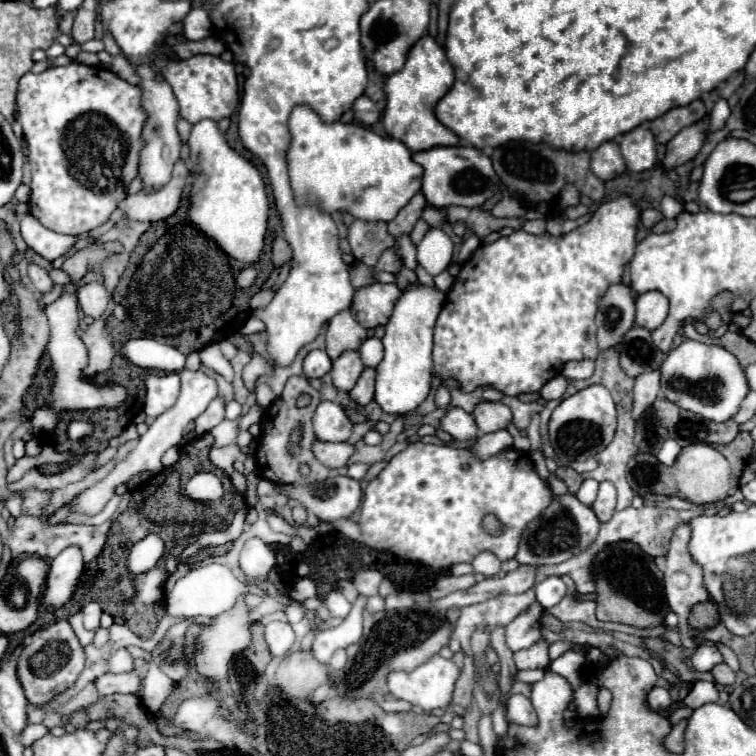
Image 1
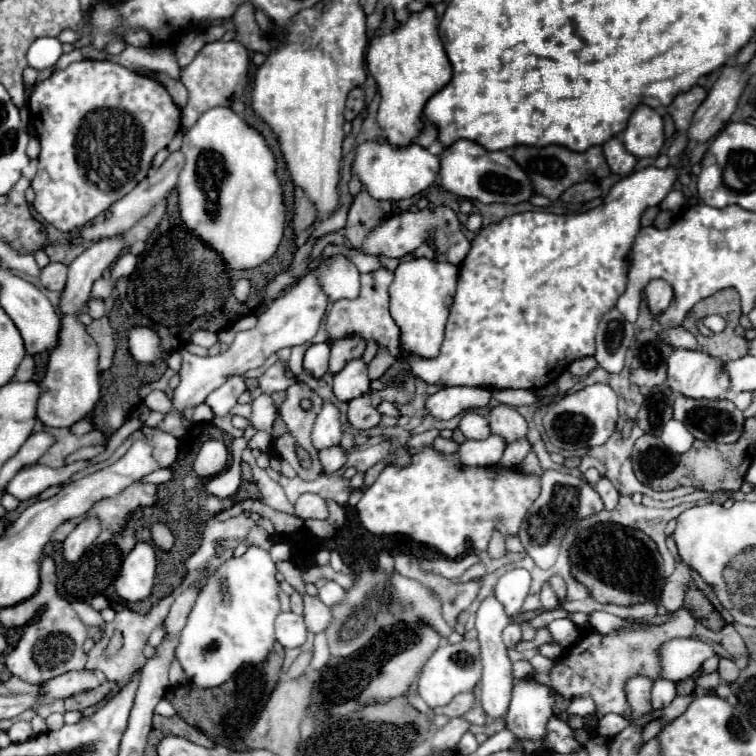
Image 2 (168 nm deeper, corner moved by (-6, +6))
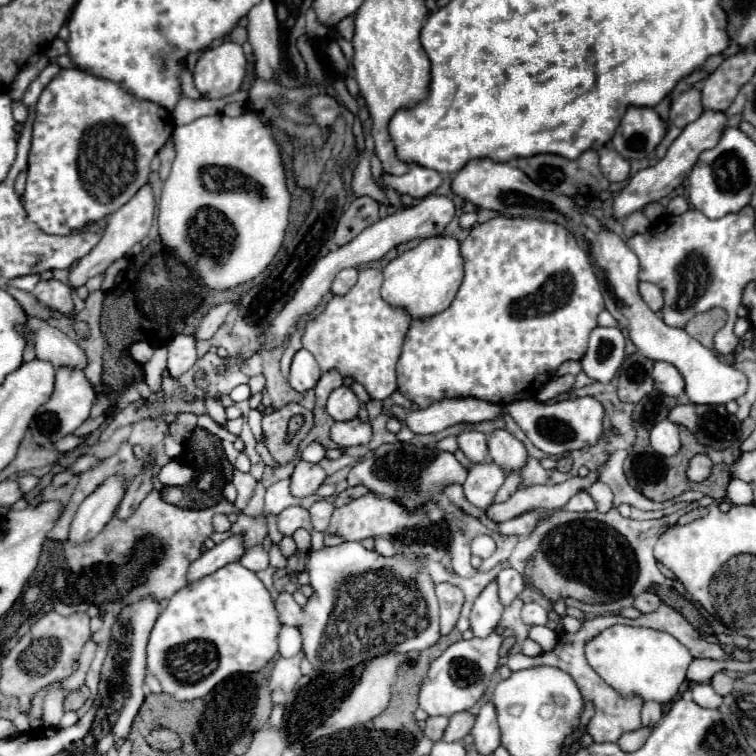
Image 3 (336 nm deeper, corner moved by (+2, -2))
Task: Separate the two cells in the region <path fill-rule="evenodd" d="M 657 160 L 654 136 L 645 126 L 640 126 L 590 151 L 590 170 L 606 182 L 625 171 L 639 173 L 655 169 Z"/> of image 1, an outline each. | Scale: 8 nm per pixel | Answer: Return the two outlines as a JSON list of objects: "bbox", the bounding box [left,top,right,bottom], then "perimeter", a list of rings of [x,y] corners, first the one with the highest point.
[{"bbox":[618,126,658,173],"perimeter":[[[645,126],[634,128],[618,140],[626,171],[639,173],[655,169],[658,160],[656,143],[649,129]]]},{"bbox":[590,140,626,182],"perimeter":[[[619,140],[603,142],[598,148],[590,151],[590,170],[595,177],[604,182],[625,173],[626,163],[621,154]]]}]

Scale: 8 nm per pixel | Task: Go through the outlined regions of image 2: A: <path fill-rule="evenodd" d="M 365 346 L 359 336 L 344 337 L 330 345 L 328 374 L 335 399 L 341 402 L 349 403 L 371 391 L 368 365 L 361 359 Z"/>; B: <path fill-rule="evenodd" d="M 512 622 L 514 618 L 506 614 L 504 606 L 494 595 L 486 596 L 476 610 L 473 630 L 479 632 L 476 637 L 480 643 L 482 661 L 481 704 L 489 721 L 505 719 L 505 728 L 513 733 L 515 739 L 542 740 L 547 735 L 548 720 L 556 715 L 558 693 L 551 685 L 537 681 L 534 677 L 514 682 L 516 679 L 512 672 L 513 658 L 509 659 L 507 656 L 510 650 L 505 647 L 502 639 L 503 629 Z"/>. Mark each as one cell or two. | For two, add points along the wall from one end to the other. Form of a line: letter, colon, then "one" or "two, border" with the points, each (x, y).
A: two, border (360, 359), (351, 359), (331, 376)
B: two, border (514, 682), (510, 700), (504, 718)

